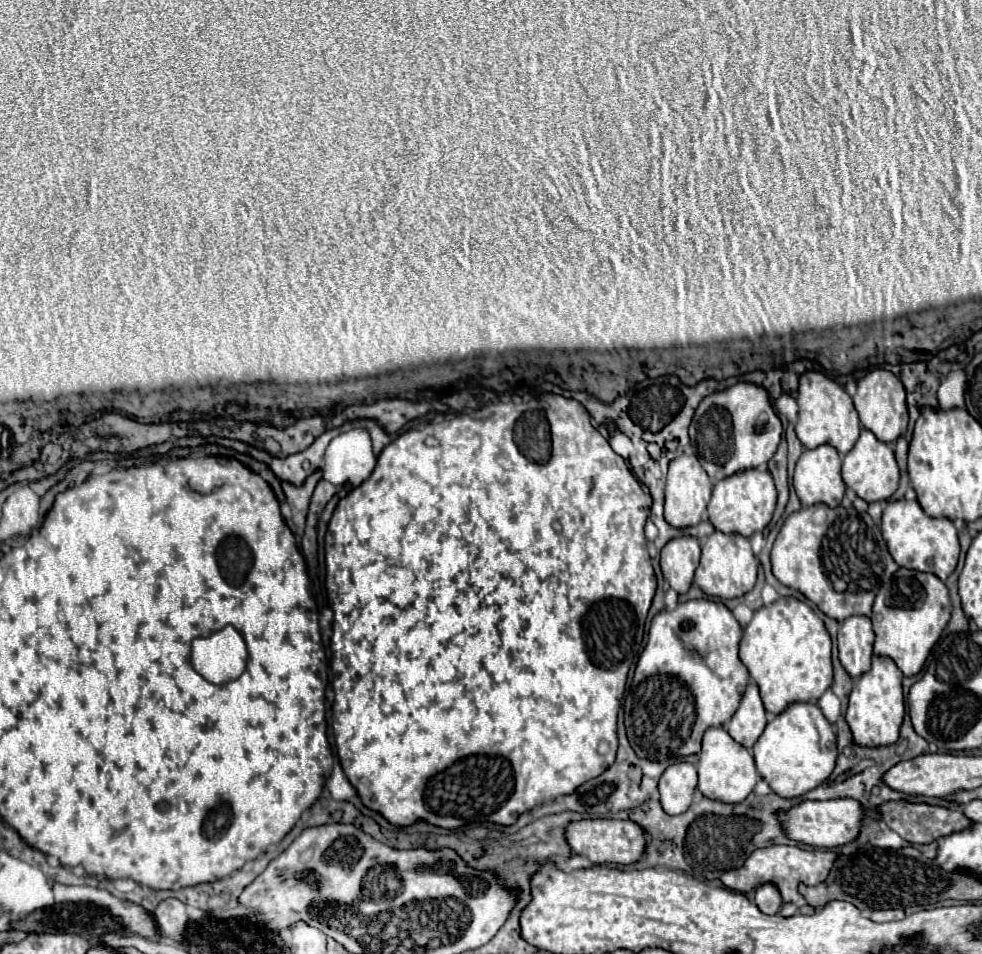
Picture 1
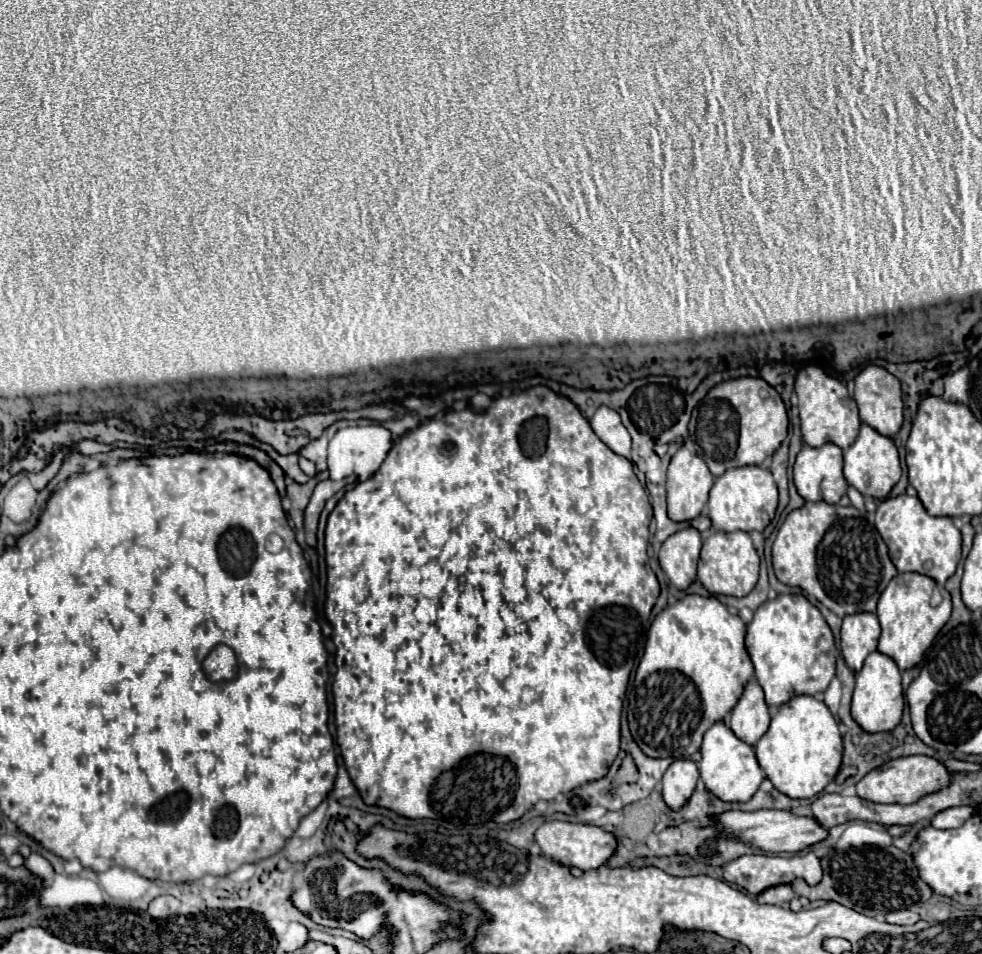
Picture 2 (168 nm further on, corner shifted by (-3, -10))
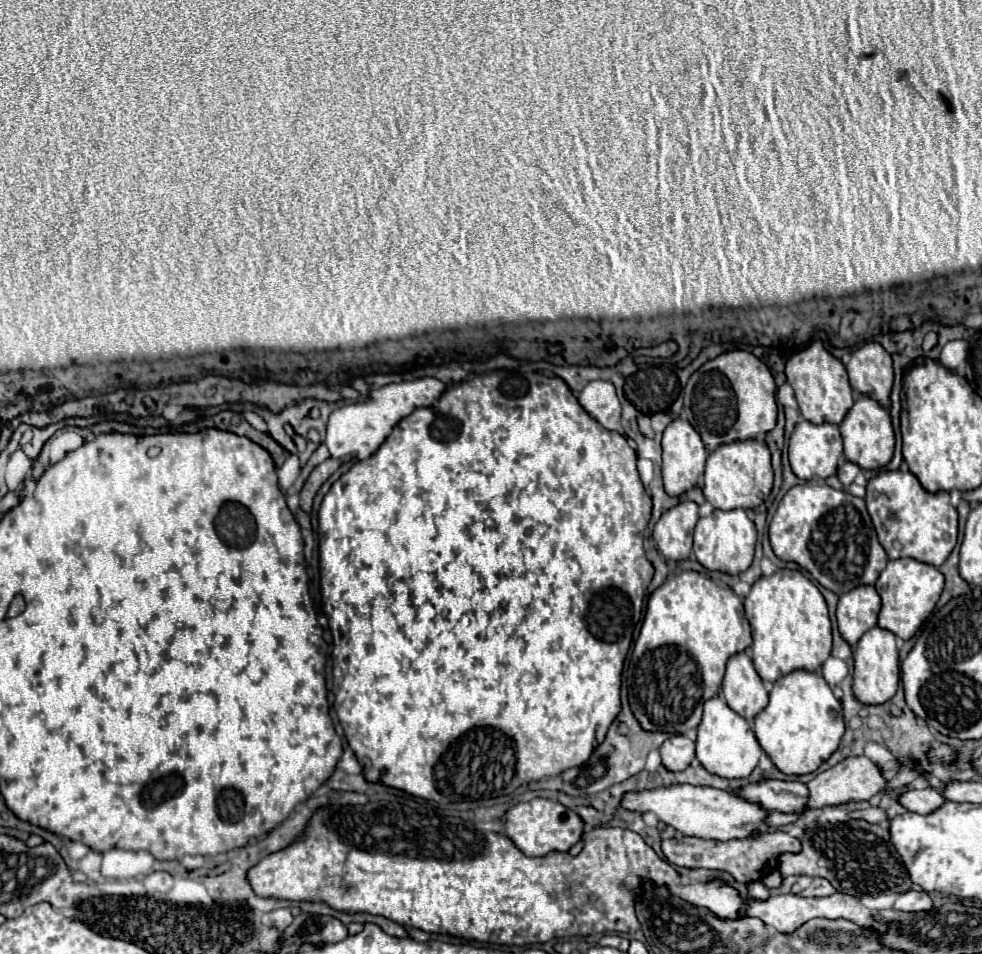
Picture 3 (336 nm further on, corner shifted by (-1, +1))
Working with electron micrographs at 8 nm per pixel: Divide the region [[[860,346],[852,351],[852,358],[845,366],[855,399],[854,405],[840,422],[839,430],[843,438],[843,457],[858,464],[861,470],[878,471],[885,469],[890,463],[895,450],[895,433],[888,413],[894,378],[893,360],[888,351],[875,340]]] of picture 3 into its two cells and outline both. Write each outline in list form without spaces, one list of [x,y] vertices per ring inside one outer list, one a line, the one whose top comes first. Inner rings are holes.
[[[875,340],[860,346],[852,351],[852,358],[845,366],[850,386],[854,392],[867,394],[889,409],[894,378],[893,360],[888,351]]]
[[[855,392],[854,405],[839,424],[843,438],[843,457],[858,464],[860,469],[883,470],[892,460],[895,433],[889,409],[884,408],[867,394]]]

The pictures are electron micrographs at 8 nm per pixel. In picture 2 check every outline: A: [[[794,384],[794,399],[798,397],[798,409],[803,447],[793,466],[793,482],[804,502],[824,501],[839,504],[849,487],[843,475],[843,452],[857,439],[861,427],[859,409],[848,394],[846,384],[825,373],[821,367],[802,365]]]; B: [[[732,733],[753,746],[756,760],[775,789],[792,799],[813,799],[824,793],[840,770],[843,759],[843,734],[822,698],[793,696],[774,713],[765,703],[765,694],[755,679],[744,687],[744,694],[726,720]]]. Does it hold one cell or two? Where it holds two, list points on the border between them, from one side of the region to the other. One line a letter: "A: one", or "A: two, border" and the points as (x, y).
A: two, border (803, 444), (814, 447), (820, 446), (825, 442), (832, 442), (843, 450)
B: two, border (772, 713), (767, 730), (752, 745)

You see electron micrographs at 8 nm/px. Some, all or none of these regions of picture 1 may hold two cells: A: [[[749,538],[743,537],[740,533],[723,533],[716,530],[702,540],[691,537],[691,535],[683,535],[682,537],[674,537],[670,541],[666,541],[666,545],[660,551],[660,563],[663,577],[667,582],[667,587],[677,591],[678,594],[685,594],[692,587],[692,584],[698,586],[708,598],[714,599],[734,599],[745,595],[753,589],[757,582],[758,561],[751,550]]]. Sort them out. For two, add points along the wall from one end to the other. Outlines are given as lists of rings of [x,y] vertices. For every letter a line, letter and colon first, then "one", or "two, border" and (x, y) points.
A: two, border (701, 541), (699, 544), (699, 560), (693, 576), (694, 583)

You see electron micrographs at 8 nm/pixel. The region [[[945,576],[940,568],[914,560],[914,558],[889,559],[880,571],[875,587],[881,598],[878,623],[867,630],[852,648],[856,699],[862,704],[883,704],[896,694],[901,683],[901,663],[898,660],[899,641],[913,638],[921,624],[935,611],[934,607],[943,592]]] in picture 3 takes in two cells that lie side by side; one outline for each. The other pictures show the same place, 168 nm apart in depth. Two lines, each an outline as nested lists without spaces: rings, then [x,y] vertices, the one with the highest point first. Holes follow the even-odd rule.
[[[914,558],[889,559],[880,571],[875,587],[881,598],[881,610],[877,626],[892,632],[898,641],[913,638],[921,624],[935,611],[934,607],[943,592],[945,576],[940,568],[914,560]]]
[[[874,626],[867,630],[852,648],[854,680],[852,684],[856,699],[862,704],[883,704],[896,694],[901,683],[901,663],[898,660],[898,639],[885,628]]]

